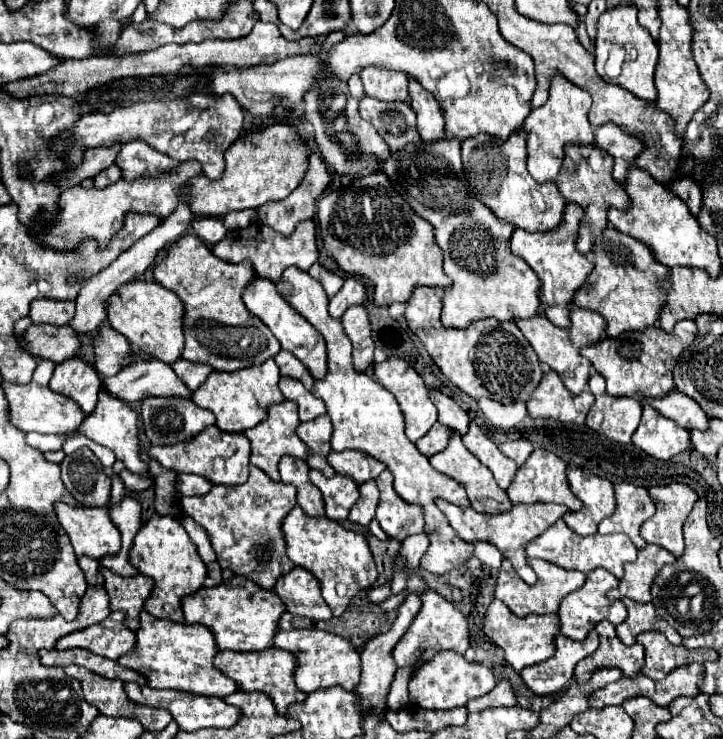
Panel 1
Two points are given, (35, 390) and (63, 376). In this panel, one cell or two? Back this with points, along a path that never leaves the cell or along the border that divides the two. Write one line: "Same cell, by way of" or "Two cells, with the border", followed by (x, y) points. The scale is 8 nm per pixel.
Two cells, with the border (56, 365), (54, 371), (52, 371), (49, 388), (57, 394), (72, 398), (86, 415)

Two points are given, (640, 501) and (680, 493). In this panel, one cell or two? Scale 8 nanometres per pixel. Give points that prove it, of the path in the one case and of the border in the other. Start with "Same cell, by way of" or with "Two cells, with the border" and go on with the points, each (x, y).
Two cells, with the border (648, 489), (652, 501), (655, 502), (656, 506), (655, 515), (652, 518), (645, 520), (640, 529), (641, 536), (648, 542), (648, 544)

